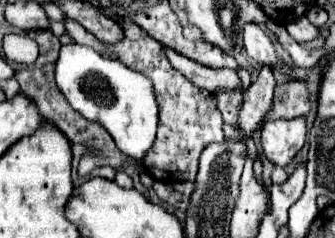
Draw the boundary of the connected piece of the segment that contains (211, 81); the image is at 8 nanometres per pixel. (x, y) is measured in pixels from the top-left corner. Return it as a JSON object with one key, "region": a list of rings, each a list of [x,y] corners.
{"region":[[[167,48],[167,56],[171,66],[175,66],[183,76],[187,76],[191,82],[195,82],[195,86],[205,88],[209,92],[215,92],[219,86],[221,88],[241,88],[241,82],[237,78],[237,74],[233,70],[213,70],[213,68],[205,68],[181,54],[177,54],[175,50]]]}

